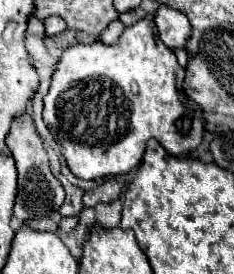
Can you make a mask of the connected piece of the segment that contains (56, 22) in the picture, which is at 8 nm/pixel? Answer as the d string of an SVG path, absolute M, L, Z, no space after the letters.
M48 16L44 20L44 28L46 28L46 36L56 36L66 30L66 22L60 16Z

